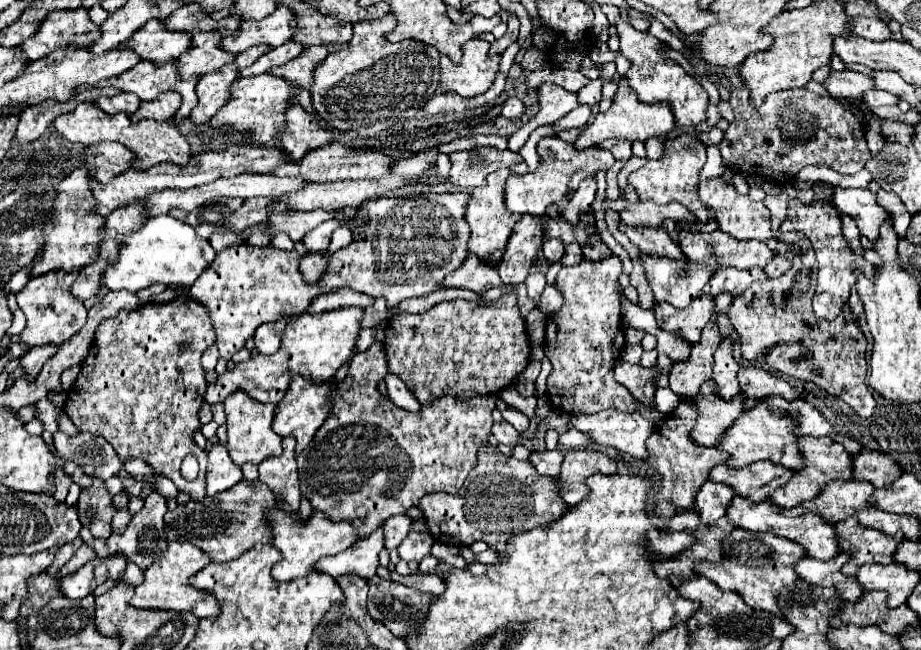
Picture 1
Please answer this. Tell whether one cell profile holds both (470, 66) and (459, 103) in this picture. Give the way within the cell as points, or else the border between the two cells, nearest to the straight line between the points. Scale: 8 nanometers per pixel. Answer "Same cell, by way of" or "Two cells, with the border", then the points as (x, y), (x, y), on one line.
Two cells, with the border (438, 92), (457, 92), (460, 96), (465, 96), (466, 98), (477, 96), (490, 89), (496, 74), (499, 72)

